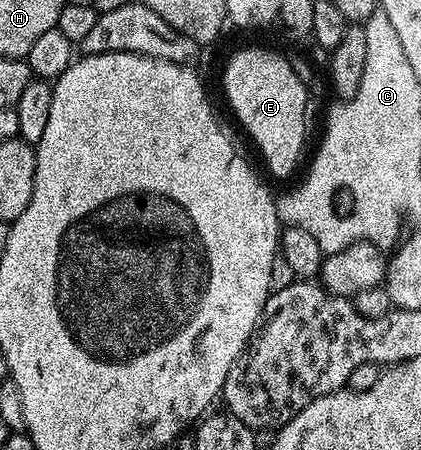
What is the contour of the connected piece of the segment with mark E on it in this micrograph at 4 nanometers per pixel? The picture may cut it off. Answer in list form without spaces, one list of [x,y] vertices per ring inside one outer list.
[[[254,45],[238,49],[226,61],[226,70],[222,73],[222,89],[226,92],[226,101],[235,119],[254,140],[271,175],[292,176],[302,157],[302,148],[306,145],[308,86],[296,79],[296,71],[292,71],[290,66],[290,57],[281,57],[270,49],[257,49]]]

